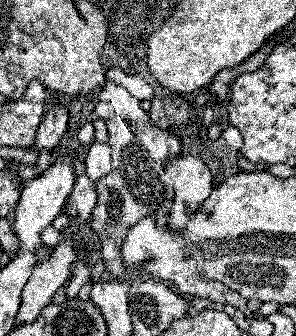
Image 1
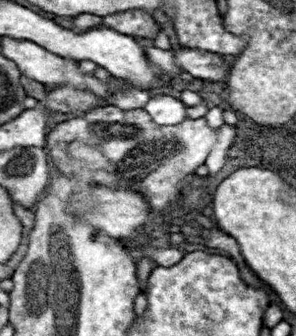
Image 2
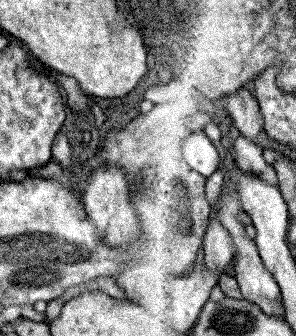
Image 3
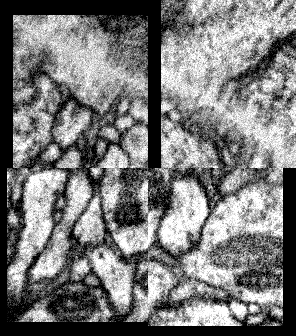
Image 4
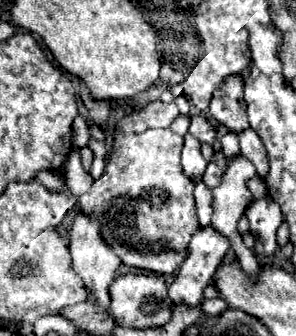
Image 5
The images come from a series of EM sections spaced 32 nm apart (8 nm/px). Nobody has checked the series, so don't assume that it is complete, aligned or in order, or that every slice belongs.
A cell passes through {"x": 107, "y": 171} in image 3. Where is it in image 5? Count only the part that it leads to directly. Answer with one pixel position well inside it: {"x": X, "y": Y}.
{"x": 95, "y": 264}

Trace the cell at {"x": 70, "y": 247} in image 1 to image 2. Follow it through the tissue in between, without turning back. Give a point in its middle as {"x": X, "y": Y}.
{"x": 33, "y": 61}

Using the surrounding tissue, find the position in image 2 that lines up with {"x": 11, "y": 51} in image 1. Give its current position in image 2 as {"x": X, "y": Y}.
{"x": 270, "y": 19}

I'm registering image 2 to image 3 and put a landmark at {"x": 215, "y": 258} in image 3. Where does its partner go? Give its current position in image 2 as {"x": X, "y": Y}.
{"x": 63, "y": 102}

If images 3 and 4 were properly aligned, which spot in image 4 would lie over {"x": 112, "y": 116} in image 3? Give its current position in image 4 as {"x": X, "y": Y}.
{"x": 209, "y": 127}

